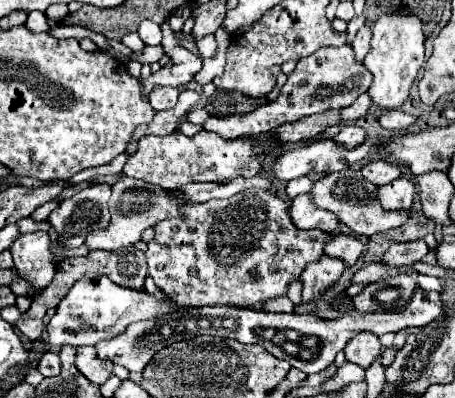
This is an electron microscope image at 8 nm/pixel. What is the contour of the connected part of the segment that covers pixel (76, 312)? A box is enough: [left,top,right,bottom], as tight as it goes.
[41,276,179,352]

